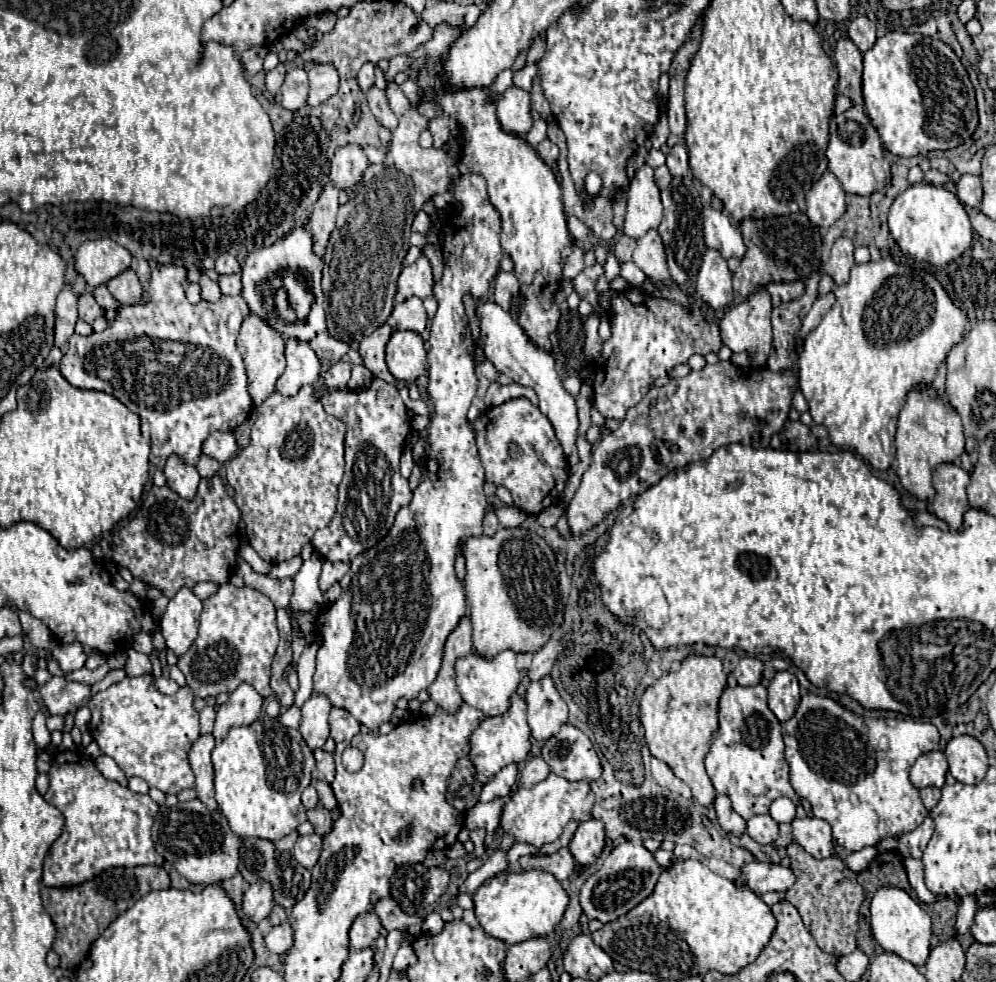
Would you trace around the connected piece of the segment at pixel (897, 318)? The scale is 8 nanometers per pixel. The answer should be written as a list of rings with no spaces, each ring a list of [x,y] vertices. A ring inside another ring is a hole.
[[[892,257],[854,265],[850,281],[836,287],[834,295],[836,301],[832,309],[804,341],[798,359],[798,387],[810,405],[814,423],[828,429],[836,447],[850,449],[874,469],[884,471],[892,465],[896,453],[896,421],[906,393],[918,383],[932,383],[938,365],[946,359],[946,353],[962,339],[968,319],[966,313],[954,305],[946,289],[932,273],[896,263]]]

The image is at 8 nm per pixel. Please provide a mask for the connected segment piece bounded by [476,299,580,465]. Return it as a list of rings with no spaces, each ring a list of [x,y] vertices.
[[[484,299],[478,303],[476,313],[478,313],[478,327],[480,327],[480,337],[484,341],[486,359],[490,359],[496,365],[496,369],[500,373],[508,375],[512,381],[532,387],[536,391],[538,401],[540,401],[538,407],[550,419],[552,427],[556,431],[556,439],[560,441],[560,447],[562,447],[568,463],[576,465],[580,461],[580,455],[576,449],[576,437],[578,437],[576,401],[562,387],[562,381],[558,379],[556,369],[554,369],[554,357],[546,349],[532,343],[532,339],[526,335],[526,331],[520,327],[520,323],[508,311],[504,311],[498,303]]]

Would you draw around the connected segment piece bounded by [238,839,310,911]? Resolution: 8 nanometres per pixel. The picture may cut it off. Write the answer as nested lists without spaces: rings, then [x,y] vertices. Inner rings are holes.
[[[246,839],[242,841],[240,847],[240,865],[238,871],[244,875],[244,879],[248,883],[254,881],[270,881],[274,895],[276,895],[276,903],[282,905],[284,909],[292,909],[308,891],[310,887],[310,871],[306,871],[302,865],[298,865],[298,861],[294,861],[294,857],[290,853],[282,853],[274,847],[272,841],[266,839]]]

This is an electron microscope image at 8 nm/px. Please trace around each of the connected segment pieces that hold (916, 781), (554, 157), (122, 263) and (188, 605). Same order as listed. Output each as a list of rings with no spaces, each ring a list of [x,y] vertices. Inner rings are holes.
[[[930,751],[916,759],[916,763],[910,769],[910,781],[916,789],[924,787],[942,787],[946,779],[948,763],[942,751]]]
[[[542,141],[538,147],[536,147],[536,153],[540,155],[540,159],[548,165],[548,167],[554,167],[556,161],[558,161],[558,147],[552,143],[552,141]]]
[[[110,239],[84,241],[74,253],[74,269],[84,275],[90,287],[108,283],[112,277],[126,271],[130,263],[130,253]]]
[[[182,587],[168,603],[168,609],[162,615],[160,631],[164,635],[166,647],[172,649],[178,657],[184,655],[196,639],[198,619],[202,603],[194,597],[188,587]]]

